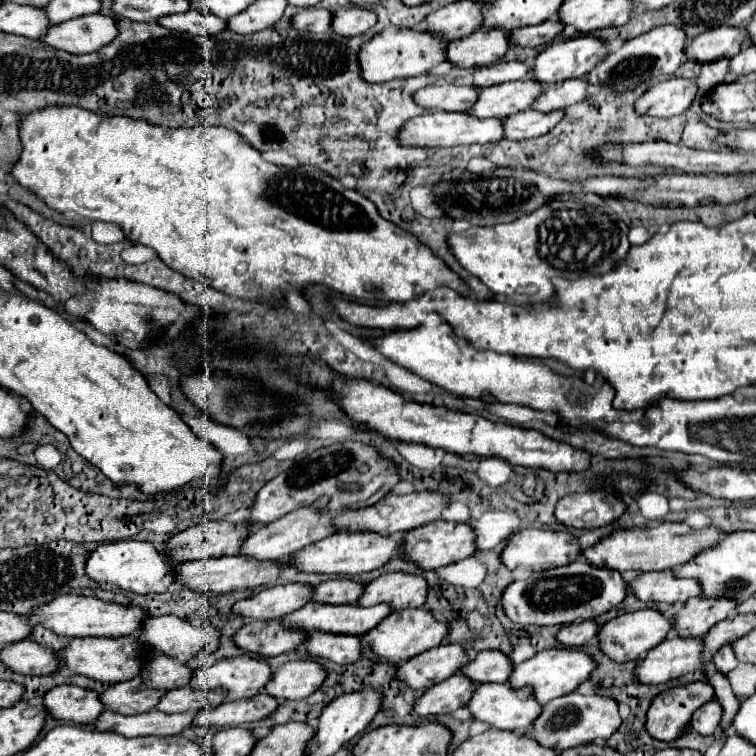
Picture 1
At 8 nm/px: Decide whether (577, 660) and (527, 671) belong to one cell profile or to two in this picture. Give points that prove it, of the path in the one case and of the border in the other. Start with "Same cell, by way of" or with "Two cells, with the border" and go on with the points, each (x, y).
Same cell, by way of (537, 675)

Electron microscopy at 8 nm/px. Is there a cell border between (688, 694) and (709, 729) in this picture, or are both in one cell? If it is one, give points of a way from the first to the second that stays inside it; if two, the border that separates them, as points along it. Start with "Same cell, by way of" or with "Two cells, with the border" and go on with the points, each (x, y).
Two cells, with the border (689, 729), (693, 713), (715, 697)

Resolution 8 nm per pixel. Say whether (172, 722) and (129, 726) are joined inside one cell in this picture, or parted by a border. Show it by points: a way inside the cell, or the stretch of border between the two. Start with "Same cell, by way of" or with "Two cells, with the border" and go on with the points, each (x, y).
Same cell, by way of (150, 728)

